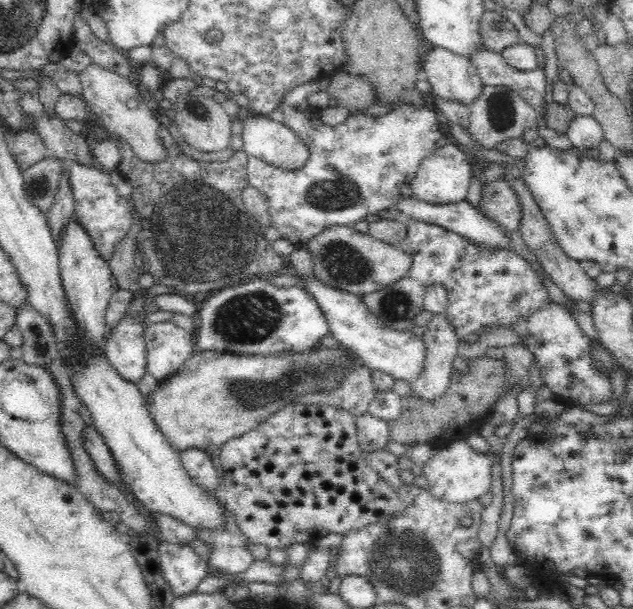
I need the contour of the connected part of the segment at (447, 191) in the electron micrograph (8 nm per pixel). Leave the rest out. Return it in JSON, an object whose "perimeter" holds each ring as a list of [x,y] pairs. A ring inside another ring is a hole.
{"perimeter":[[[450,139],[447,145],[435,148],[428,157],[422,159],[408,191],[417,200],[430,204],[446,205],[467,200],[472,165],[467,153]]]}

